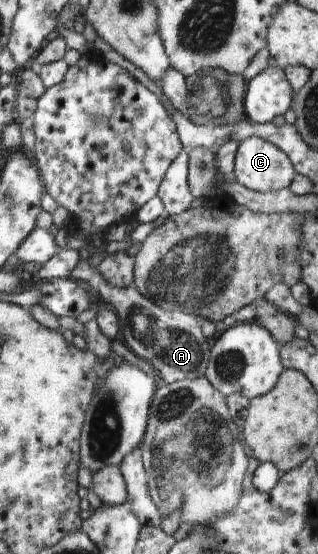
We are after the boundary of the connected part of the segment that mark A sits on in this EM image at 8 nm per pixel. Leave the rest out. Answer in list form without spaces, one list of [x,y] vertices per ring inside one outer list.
[[[91,258],[80,261],[70,274],[74,280],[83,280],[94,287],[98,296],[113,306],[118,318],[119,335],[131,352],[148,362],[151,369],[159,372],[163,384],[171,384],[181,379],[203,377],[208,362],[212,341],[201,331],[205,318],[181,311],[177,308],[158,307],[145,298],[133,285],[117,288],[108,285],[99,274]]]

